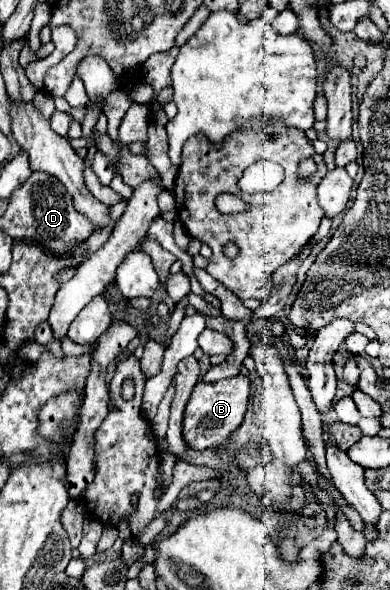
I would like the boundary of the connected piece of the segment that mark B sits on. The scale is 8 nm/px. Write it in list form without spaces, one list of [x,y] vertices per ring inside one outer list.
[[[233,376],[225,378],[221,382],[205,384],[197,382],[195,390],[187,402],[185,408],[185,420],[183,420],[183,432],[185,440],[193,450],[217,450],[225,452],[225,446],[229,442],[229,436],[239,428],[243,422],[245,410],[247,410],[247,400],[249,400],[249,378],[247,376]]]

